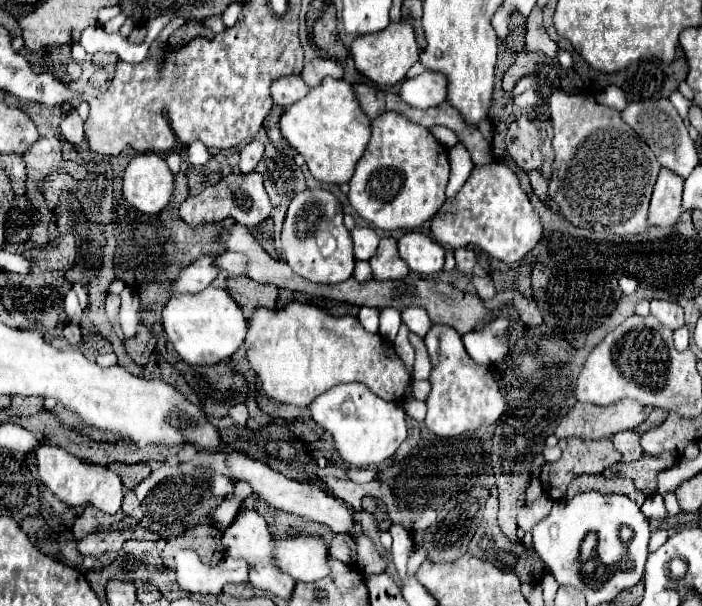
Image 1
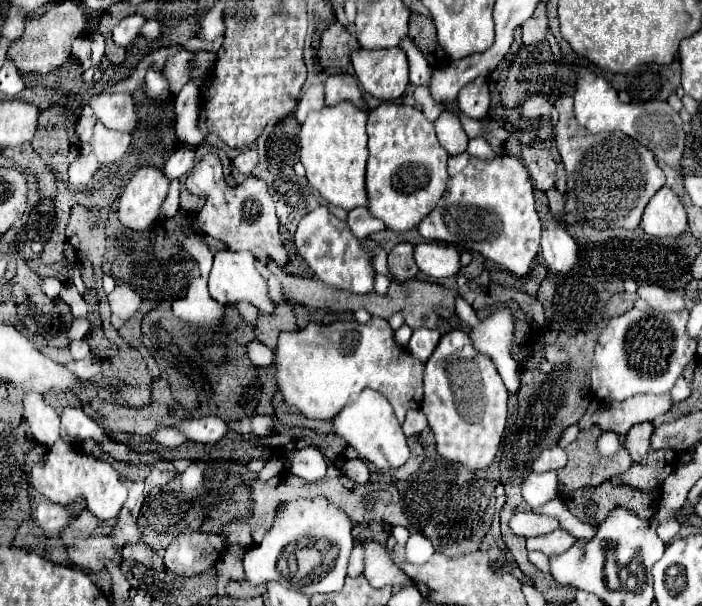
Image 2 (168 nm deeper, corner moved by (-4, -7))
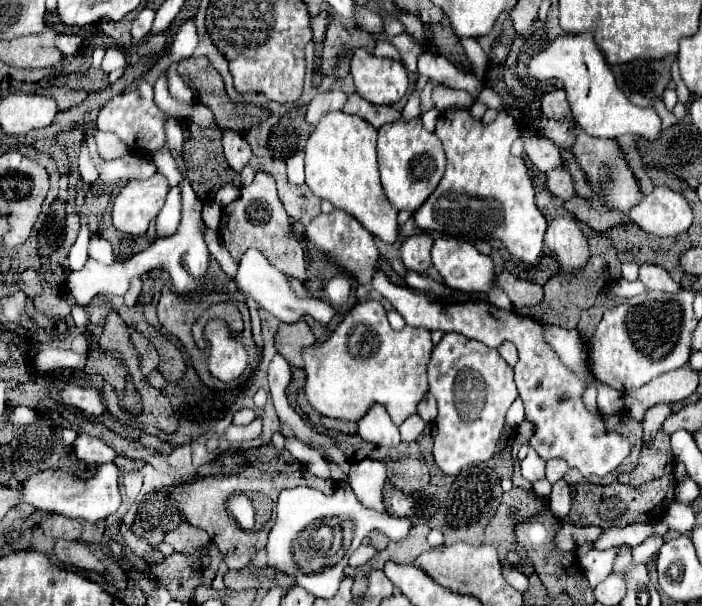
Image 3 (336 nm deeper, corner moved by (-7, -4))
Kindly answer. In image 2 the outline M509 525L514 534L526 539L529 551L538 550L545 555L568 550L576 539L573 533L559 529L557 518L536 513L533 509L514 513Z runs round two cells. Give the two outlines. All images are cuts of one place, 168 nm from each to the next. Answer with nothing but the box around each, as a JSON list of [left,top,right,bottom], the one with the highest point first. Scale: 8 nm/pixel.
[[509,509,560,539],[526,529,575,555]]

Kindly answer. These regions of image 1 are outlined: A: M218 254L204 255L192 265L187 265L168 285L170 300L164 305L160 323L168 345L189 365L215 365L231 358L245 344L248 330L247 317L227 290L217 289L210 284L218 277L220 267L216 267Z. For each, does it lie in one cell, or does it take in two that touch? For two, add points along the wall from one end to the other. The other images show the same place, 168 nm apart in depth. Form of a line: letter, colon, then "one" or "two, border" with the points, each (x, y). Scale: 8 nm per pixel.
A: two, border (210, 286), (197, 292), (180, 292), (171, 296)

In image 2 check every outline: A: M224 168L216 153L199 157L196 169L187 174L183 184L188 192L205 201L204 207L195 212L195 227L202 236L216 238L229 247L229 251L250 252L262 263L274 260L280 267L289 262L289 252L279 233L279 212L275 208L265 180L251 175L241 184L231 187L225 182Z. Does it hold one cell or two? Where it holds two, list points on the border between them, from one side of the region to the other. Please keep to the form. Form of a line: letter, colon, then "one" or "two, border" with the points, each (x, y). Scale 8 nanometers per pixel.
A: one

